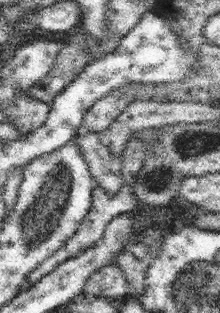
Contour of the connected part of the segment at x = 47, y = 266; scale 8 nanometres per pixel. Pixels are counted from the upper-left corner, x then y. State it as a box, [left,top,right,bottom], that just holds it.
[27,184,138,286]

